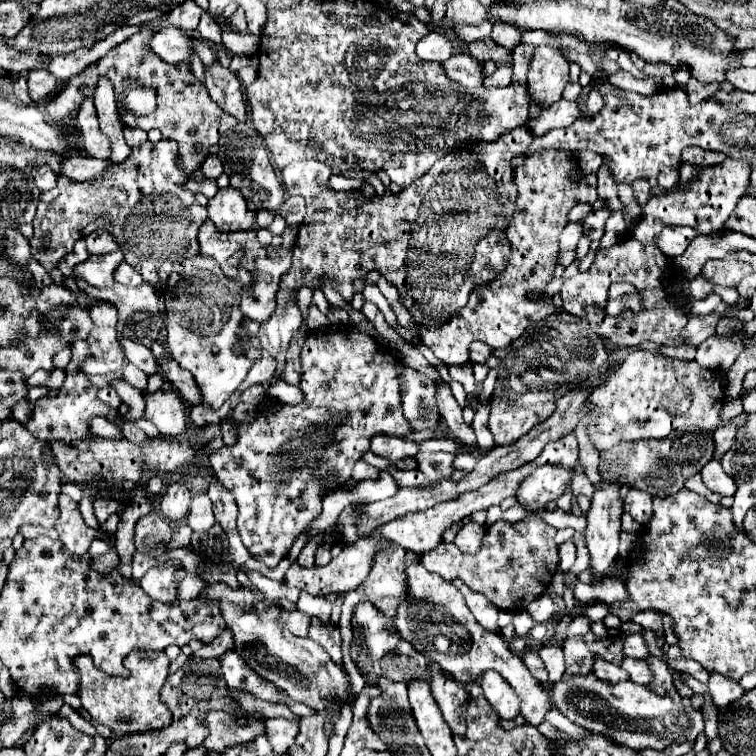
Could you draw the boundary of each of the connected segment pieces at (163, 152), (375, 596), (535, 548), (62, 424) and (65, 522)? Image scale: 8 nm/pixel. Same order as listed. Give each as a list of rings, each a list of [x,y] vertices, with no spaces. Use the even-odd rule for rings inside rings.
[[[161,139],[159,143],[149,143],[149,141],[145,141],[143,145],[139,145],[139,147],[133,147],[131,149],[131,153],[129,153],[129,157],[125,159],[125,161],[121,161],[121,163],[117,163],[117,165],[113,165],[113,167],[109,167],[107,169],[107,173],[103,171],[101,175],[95,181],[86,181],[86,182],[77,182],[71,179],[68,179],[65,176],[59,176],[57,181],[57,188],[59,189],[59,196],[53,203],[39,203],[39,209],[37,209],[37,215],[35,215],[35,219],[33,219],[33,229],[35,229],[35,233],[33,233],[33,237],[29,239],[29,245],[31,245],[31,241],[35,241],[35,237],[43,237],[43,233],[47,233],[47,235],[51,235],[51,251],[47,251],[47,253],[51,253],[51,255],[43,255],[43,253],[39,253],[39,257],[37,257],[37,261],[43,265],[43,267],[47,267],[47,269],[53,269],[55,265],[57,265],[57,261],[61,261],[71,249],[73,249],[73,243],[77,241],[77,239],[81,239],[81,237],[87,237],[89,233],[93,233],[95,229],[99,229],[99,227],[103,227],[103,229],[107,229],[113,237],[115,237],[115,241],[121,245],[121,251],[123,251],[123,255],[125,255],[125,261],[137,271],[137,273],[141,273],[143,275],[143,279],[149,283],[149,285],[155,285],[155,287],[159,287],[159,285],[165,285],[165,281],[167,281],[167,277],[171,275],[171,273],[179,273],[179,269],[181,269],[181,259],[185,259],[185,257],[193,257],[193,255],[197,255],[199,253],[199,243],[197,243],[197,231],[199,231],[199,225],[207,219],[207,209],[205,207],[199,207],[199,205],[195,205],[195,197],[193,197],[193,193],[189,193],[189,191],[185,191],[179,183],[183,183],[187,177],[181,173],[181,169],[177,167],[177,163],[175,163],[175,157],[177,157],[177,143],[175,141],[171,141],[171,139]]]
[[[385,545],[373,563],[373,569],[363,583],[365,599],[373,601],[389,619],[395,617],[397,605],[407,597],[405,569],[419,561],[417,553]]]
[[[529,515],[517,523],[493,523],[483,539],[483,547],[475,555],[461,553],[455,543],[441,543],[437,549],[421,555],[421,563],[443,579],[461,579],[471,591],[483,593],[493,605],[505,611],[523,611],[527,603],[537,599],[559,567],[555,529],[541,517]]]
[[[75,341],[71,345],[73,351],[73,359],[65,368],[66,378],[61,387],[61,393],[57,397],[45,395],[41,399],[35,401],[35,409],[33,409],[33,417],[27,423],[27,429],[35,435],[35,439],[39,441],[77,441],[77,439],[85,439],[91,437],[89,433],[89,417],[93,415],[105,415],[111,423],[115,423],[115,409],[105,407],[103,403],[97,401],[97,389],[91,387],[89,383],[89,375],[85,375],[79,365],[83,363],[83,359],[87,357],[87,343],[85,341]]]
[[[61,495],[57,501],[59,517],[55,521],[55,529],[59,531],[61,541],[67,545],[69,553],[87,553],[93,537],[105,537],[103,533],[91,529],[79,511],[79,505],[69,499],[67,495]]]

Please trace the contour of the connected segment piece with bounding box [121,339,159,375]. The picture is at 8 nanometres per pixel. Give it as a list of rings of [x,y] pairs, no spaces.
[[[121,339],[121,345],[125,349],[125,357],[137,365],[141,371],[145,371],[147,375],[159,373],[159,361],[153,357],[151,349],[145,345],[139,345],[137,341],[129,341],[129,339]]]

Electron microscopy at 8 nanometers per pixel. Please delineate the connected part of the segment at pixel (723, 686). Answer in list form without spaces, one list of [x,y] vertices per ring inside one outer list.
[[[718,673],[710,675],[707,687],[709,687],[709,693],[711,693],[711,697],[713,697],[713,701],[715,701],[715,705],[719,709],[725,709],[729,703],[737,701],[745,693],[739,687],[737,681],[733,683],[731,679],[727,679],[727,677],[723,677],[723,675]]]

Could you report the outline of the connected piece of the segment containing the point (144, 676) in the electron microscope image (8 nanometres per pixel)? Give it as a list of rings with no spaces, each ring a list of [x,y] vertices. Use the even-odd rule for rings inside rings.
[[[131,652],[124,659],[124,667],[129,673],[117,677],[103,673],[87,655],[77,657],[73,665],[81,677],[77,695],[95,723],[109,727],[115,735],[127,735],[135,731],[143,733],[171,725],[171,713],[159,699],[159,691],[169,675],[169,659],[164,652],[157,659],[144,658],[138,652]]]

